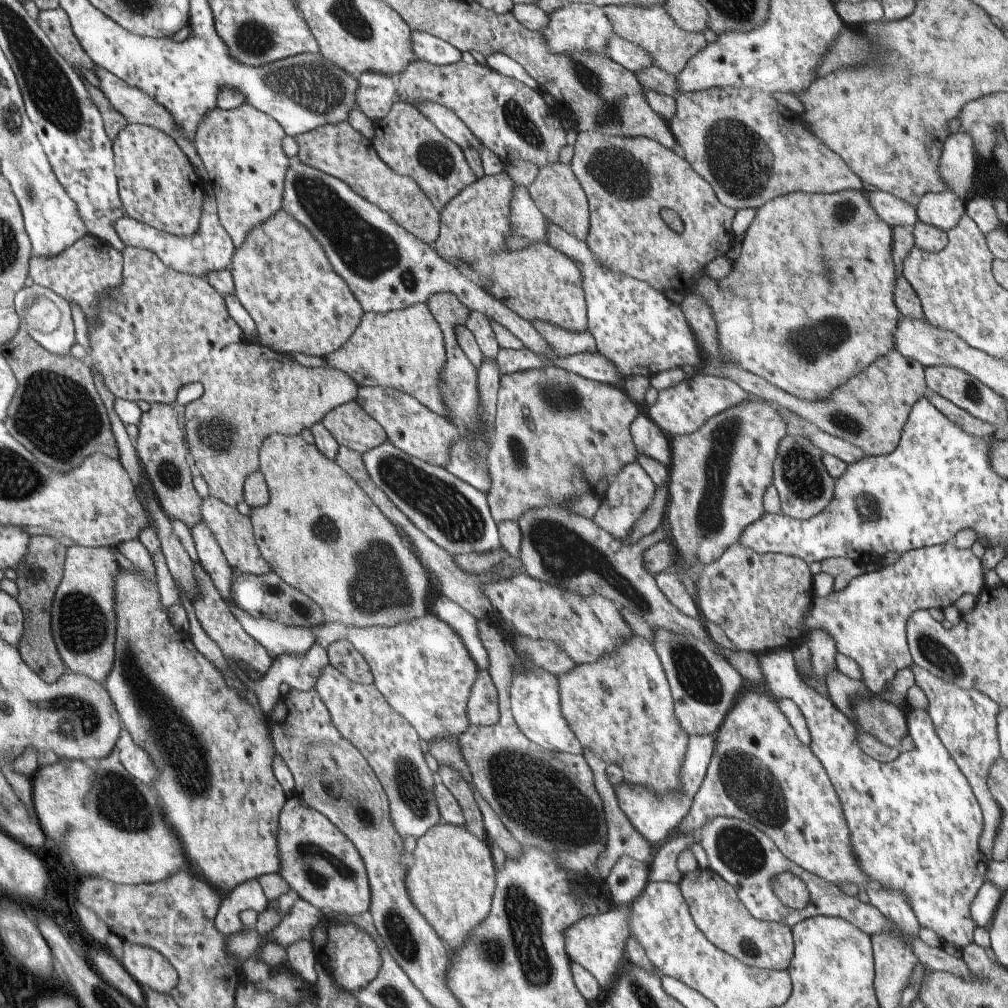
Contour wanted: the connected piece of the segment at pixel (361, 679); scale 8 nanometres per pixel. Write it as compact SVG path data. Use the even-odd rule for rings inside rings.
M336 640L326 648L329 665L353 683L369 685L373 676L363 656L347 640Z

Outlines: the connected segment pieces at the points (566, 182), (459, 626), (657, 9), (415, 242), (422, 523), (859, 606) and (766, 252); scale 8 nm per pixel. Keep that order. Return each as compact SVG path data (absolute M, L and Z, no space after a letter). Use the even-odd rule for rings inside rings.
M553 163L538 169L533 182L526 187L529 198L537 207L537 210L548 220L571 234L573 238L584 241L589 226L589 209L587 199L577 178L568 164Z
M443 595L437 596L437 600L433 602L433 612L439 620L442 620L459 635L478 670L487 670L489 658L477 636L475 617L470 615L468 610L459 608L456 602L451 602L450 598L445 598Z
M604 6L603 14L607 16L613 34L643 48L651 56L651 64L665 74L675 76L683 70L687 61L705 46L702 34L681 30L662 6Z
M296 156L290 158L290 164L285 172L281 206L291 218L295 218L319 242L331 268L335 270L335 274L339 274L339 278L343 278L343 282L347 284L347 288L351 290L351 294L355 296L355 300L359 302L359 306L364 312L386 313L406 309L414 304L426 303L431 294L449 292L449 294L455 294L457 300L470 311L477 311L486 317L491 316L491 319L497 320L501 326L510 330L529 352L545 356L545 358L559 358L559 356L552 356L551 346L533 329L529 321L523 320L517 313L511 312L496 298L485 294L473 277L468 277L456 267L447 264L445 259L438 256L432 246L423 244L421 240L411 236L401 226L395 224L383 210L379 210L378 206L373 206L367 200L363 200L344 182L299 162Z
M388 440L367 452L361 454L361 462L369 474L369 480L387 496L387 500L419 530L430 538L439 548L449 555L461 553L486 553L489 550L499 550L498 527L491 518L487 499L482 492L475 490L473 486L459 480L444 468L431 466L418 458L413 458L398 448L395 448Z
M951 542L911 549L900 553L895 562L881 565L879 570L852 577L840 592L830 591L827 596L812 597L807 614L803 614L803 626L807 633L823 628L833 638L836 651L857 664L865 688L872 694L881 694L897 672L913 664L905 636L907 616L917 609L943 610L953 606L963 594L977 596L984 587L980 559L971 554L971 549L956 548Z
M864 188L860 190L840 190L839 192L834 193L803 193L803 192L791 192L789 194L778 196L777 198L773 198L767 201L764 205L761 205L758 209L756 209L755 218L751 221L751 224L747 227L745 231L745 236L743 236L743 240L740 242L740 249L737 258L733 261L733 265L731 267L731 271L727 276L721 278L721 280L715 280L715 278L710 278L705 272L704 269L701 270L701 274L697 274L695 278L693 278L693 290L690 290L692 294L695 296L699 296L703 302L707 302L707 306L709 306L709 310L711 310L711 314L713 314L713 320L715 320L715 326L717 326L717 354L715 356L711 356L711 358L704 359L711 366L723 365L723 364L733 364L739 368L739 370L745 370L747 372L751 372L751 374L755 374L755 376L759 376L759 378L763 378L763 380L770 382L772 385L775 385L777 388L784 390L787 394L791 394L791 396L795 396L795 398L799 398L799 400L807 400L810 402L823 402L825 398L831 398L831 392L835 390L835 388L839 388L843 384L843 382L847 382L847 380L851 380L853 376L859 374L861 370L865 370L871 362L875 362L876 358L881 358L887 352L895 351L895 344L893 344L893 338L891 338L891 332L895 330L895 326L897 326L897 318L899 318L900 313L897 308L895 308L895 302L893 302L893 290L895 290L895 277L896 273L894 270L894 262L891 258L892 251L892 234L891 227L888 226L886 222L883 222L875 212L873 212L873 208L869 206L869 202L867 202L867 198L865 198L865 192L869 192L869 190L865 190Z

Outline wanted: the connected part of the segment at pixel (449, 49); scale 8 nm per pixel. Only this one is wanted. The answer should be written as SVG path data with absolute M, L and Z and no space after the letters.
M411 32L409 46L418 61L425 61L437 66L449 66L449 64L461 61L459 50L426 32Z

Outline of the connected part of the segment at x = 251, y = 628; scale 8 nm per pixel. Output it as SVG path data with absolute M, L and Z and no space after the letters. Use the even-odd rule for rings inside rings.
M225 601L225 606L231 610L233 618L243 626L243 630L274 657L279 654L303 656L314 643L312 628L286 627L267 619L253 618L237 608L232 601Z

